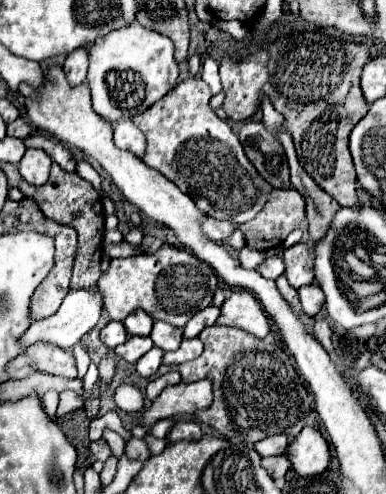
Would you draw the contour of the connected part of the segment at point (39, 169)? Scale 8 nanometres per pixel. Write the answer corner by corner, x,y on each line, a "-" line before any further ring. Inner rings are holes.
28,148
18,166
20,166
22,178
24,178
28,184
32,184
32,186
42,186
42,184
48,182
52,160
50,160
50,156
48,156
46,152
36,150
36,148

